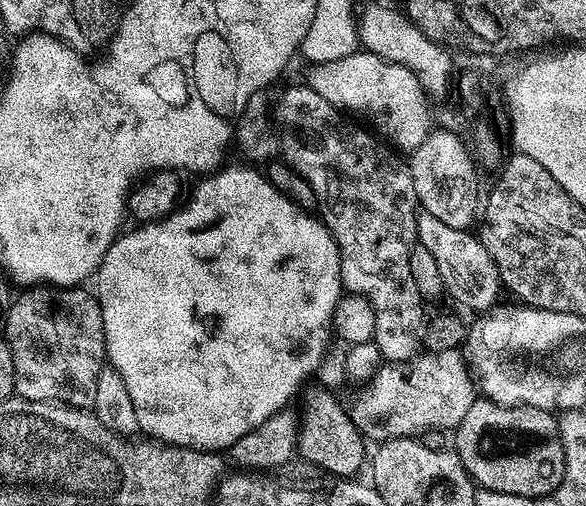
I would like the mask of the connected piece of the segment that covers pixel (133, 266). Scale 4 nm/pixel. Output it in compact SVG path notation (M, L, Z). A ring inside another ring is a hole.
M243 164L244 166L228 166L217 169L211 176L204 176L199 179L200 182L196 186L196 191L181 205L173 214L166 216L161 222L145 222L137 225L137 230L132 230L121 233L116 241L112 243L111 248L106 252L106 256L102 260L102 264L98 264L94 275L94 293L100 311L102 312L102 320L104 321L104 348L106 351L107 361L110 366L115 369L122 380L125 381L126 389L130 392L130 398L133 400L134 411L137 412L138 424L140 430L147 435L149 439L165 443L169 446L184 446L187 450L203 450L205 452L224 452L232 447L236 441L240 441L242 436L251 432L254 428L258 428L263 421L270 420L272 416L283 411L288 401L301 391L305 385L304 380L320 366L320 361L324 358L324 341L330 337L330 327L332 326L332 313L335 306L338 304L342 295L342 283L340 281L340 249L334 240L334 236L328 230L327 225L315 213L300 209L287 194L278 189L273 182L268 181L263 173L260 174L259 169L253 168L251 165Z

